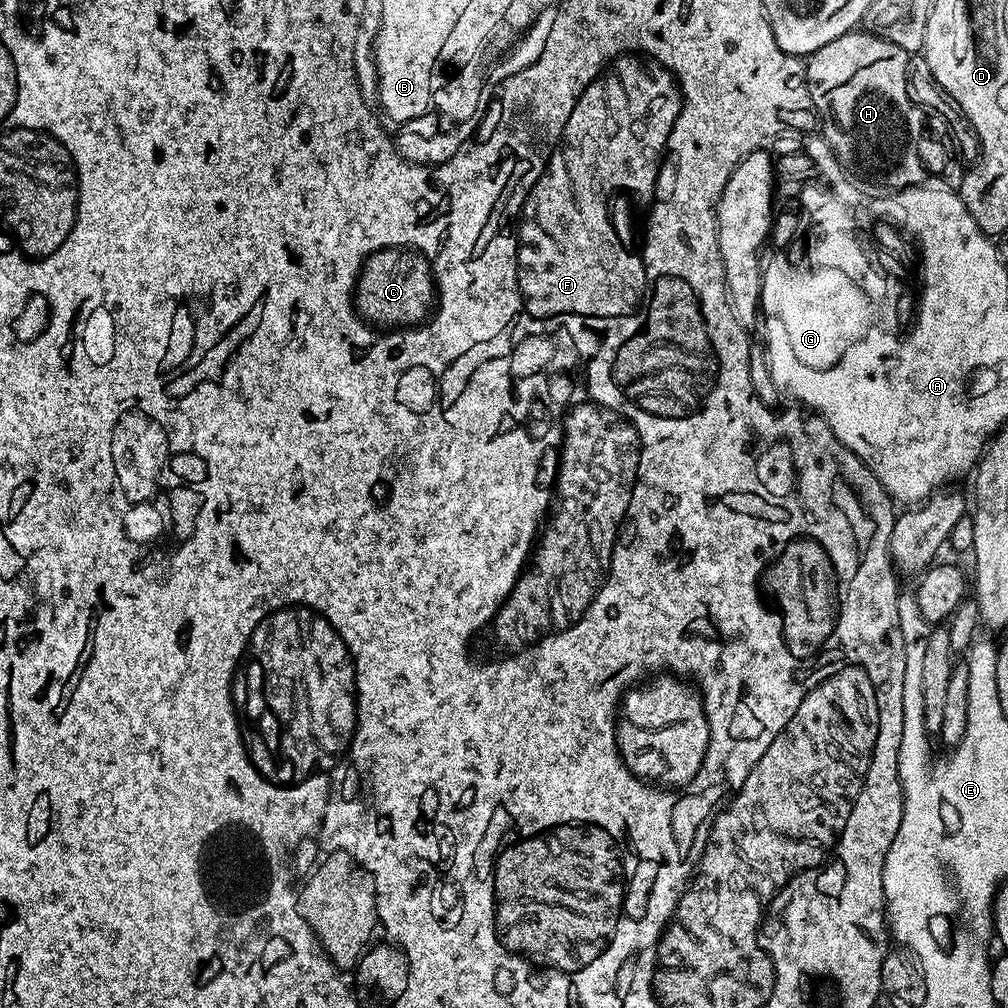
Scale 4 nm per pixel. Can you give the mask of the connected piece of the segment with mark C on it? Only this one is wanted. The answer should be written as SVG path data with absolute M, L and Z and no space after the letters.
M381 248L379 252L372 253L362 265L354 289L354 307L361 317L371 318L377 325L388 324L380 326L416 326L429 319L437 292L432 265L421 253Z

